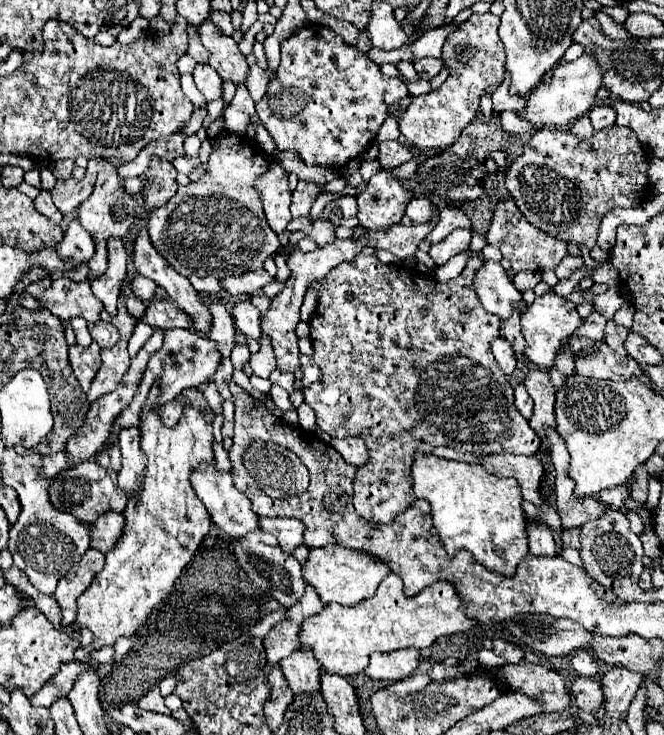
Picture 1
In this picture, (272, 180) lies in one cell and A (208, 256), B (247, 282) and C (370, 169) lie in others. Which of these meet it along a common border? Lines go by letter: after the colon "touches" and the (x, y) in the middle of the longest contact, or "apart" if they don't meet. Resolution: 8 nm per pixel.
A: touches (261, 204)
B: apart
C: apart

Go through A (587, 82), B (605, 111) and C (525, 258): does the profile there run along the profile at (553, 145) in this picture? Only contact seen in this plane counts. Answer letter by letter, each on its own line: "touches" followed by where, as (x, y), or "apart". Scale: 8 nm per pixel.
A: touches (551, 127)
B: touches (604, 127)
C: touches (534, 225)

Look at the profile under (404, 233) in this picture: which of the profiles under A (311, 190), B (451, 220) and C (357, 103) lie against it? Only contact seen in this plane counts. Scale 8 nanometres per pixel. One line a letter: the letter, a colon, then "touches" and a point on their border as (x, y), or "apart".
A: apart
B: touches (435, 224)
C: apart

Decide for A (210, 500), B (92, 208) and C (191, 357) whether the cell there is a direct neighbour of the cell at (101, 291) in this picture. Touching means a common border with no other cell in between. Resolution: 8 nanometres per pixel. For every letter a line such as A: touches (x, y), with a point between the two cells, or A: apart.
A: apart
B: touches (107, 255)
C: apart

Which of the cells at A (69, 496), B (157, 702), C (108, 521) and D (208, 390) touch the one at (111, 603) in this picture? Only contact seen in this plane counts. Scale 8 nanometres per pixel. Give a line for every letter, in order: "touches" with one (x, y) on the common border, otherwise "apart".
A: touches (126, 505)
B: apart
C: touches (120, 537)
D: touches (211, 431)

